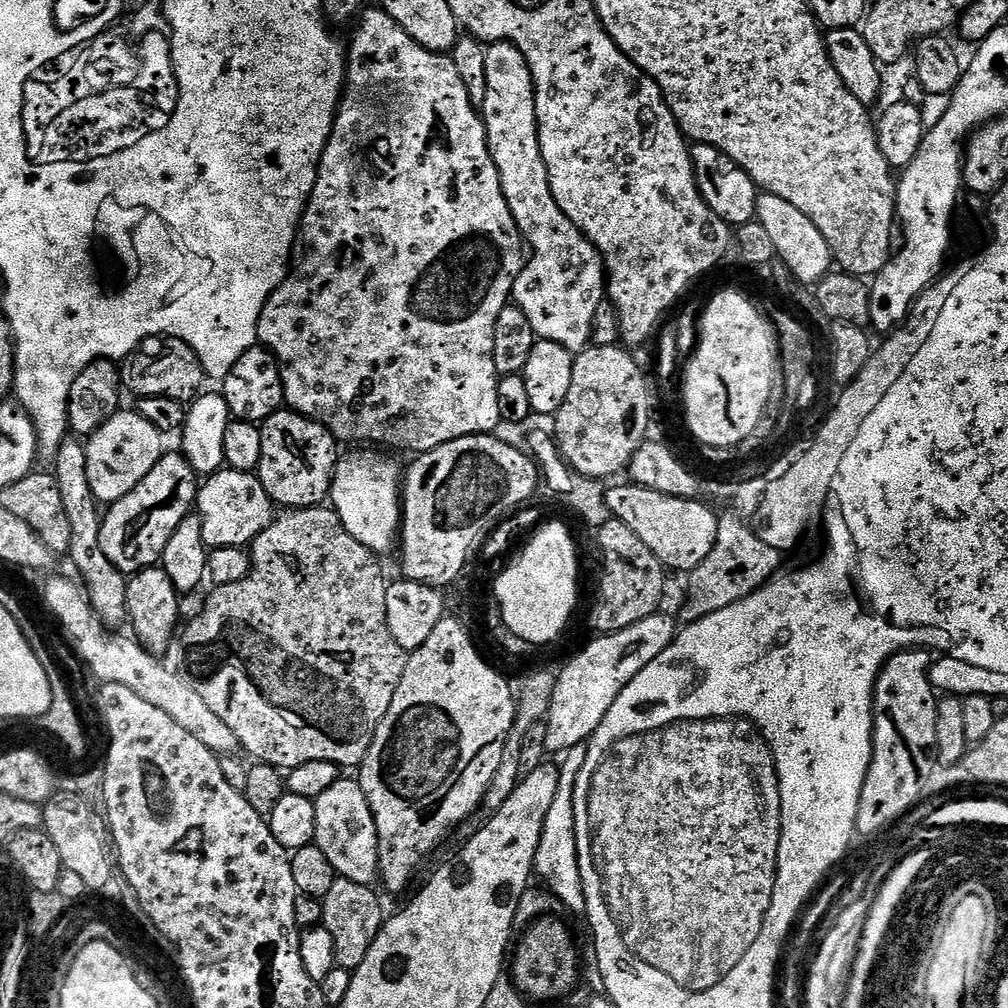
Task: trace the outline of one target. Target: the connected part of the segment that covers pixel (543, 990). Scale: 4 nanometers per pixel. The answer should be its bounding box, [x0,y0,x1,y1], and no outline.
[510,917,582,1003]

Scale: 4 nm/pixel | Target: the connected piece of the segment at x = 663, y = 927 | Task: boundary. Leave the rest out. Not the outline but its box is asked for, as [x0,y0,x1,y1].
[588,712,784,992]

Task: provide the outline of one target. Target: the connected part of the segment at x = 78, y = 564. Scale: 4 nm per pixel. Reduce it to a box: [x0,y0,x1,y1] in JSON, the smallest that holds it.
[54,438,129,626]

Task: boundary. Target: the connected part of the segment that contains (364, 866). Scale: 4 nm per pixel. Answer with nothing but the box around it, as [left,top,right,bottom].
[314,778,378,886]

